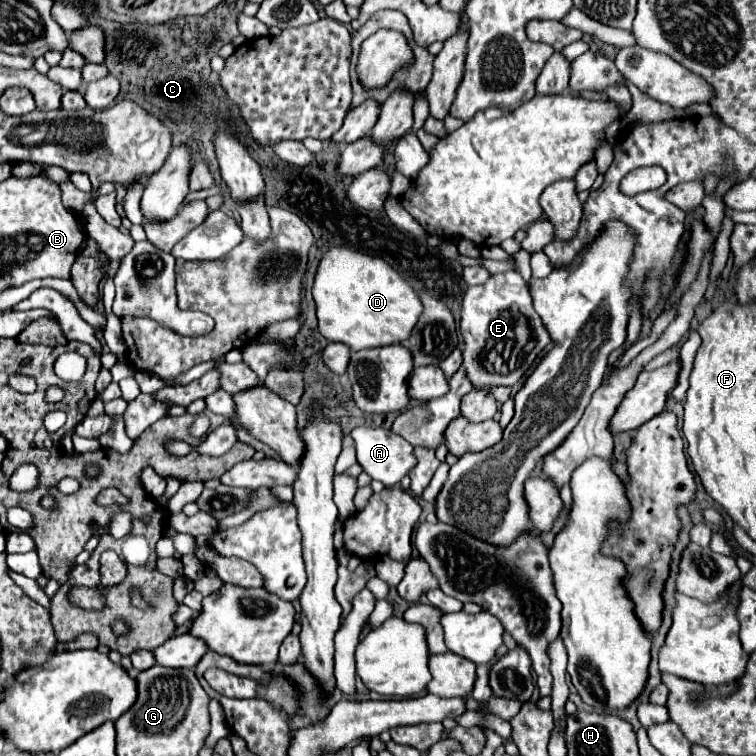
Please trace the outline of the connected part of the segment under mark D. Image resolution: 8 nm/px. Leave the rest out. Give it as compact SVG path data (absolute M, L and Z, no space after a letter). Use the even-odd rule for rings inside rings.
M334 246L322 256L312 296L320 334L328 342L350 346L354 352L404 342L424 310L418 294L390 264L344 246Z

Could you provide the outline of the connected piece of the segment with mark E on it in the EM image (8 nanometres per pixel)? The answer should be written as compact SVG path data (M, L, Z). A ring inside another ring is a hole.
M516 270L502 272L490 276L480 286L470 286L464 294L462 302L462 320L460 320L460 332L464 336L464 368L468 372L468 378L476 388L486 386L514 386L520 382L530 370L530 366L536 362L536 358L544 352L544 348L550 344L550 334L546 326L542 324L542 318L536 314L532 306L532 296L528 292L528 284L522 280L522 276Z

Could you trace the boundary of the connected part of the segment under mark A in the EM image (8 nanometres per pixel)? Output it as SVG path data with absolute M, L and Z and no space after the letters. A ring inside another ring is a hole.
M358 426L350 432L354 440L354 450L356 450L356 460L362 466L362 470L372 478L382 482L384 486L396 486L400 480L408 474L408 470L416 464L414 458L414 448L404 442L404 438L392 434L390 430L384 428L370 428L370 426Z

